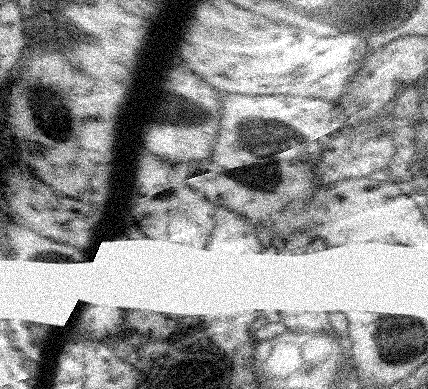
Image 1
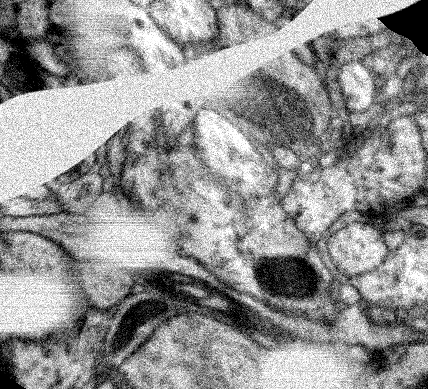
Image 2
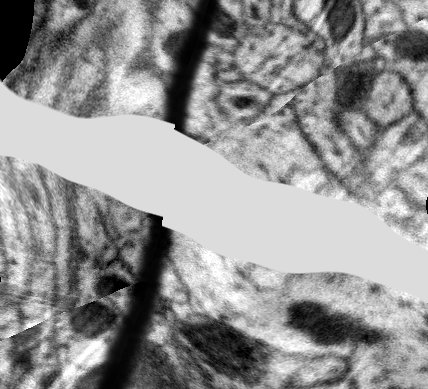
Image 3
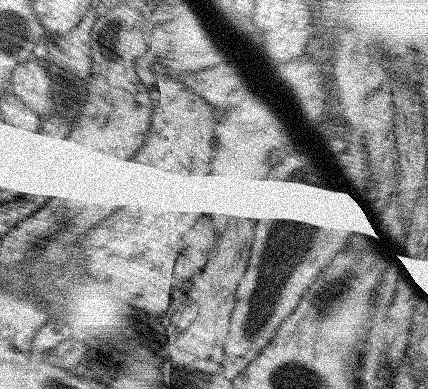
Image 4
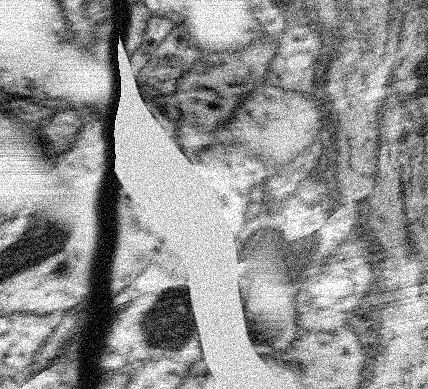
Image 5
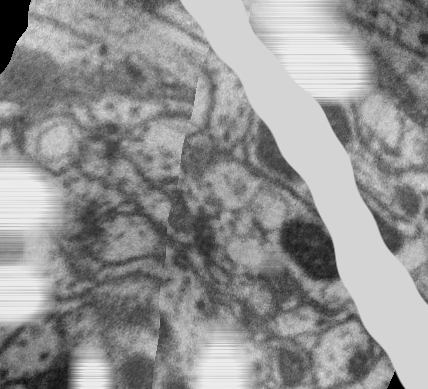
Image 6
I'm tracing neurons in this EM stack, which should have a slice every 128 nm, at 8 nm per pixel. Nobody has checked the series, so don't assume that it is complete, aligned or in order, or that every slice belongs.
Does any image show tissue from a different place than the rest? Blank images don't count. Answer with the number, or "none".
2

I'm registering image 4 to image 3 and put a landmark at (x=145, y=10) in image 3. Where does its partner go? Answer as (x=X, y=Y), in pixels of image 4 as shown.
(x=346, y=58)

